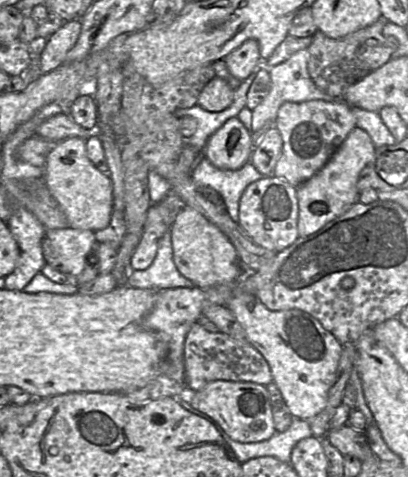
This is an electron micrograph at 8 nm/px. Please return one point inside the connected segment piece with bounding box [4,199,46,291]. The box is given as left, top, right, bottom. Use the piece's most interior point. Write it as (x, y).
(29, 233)

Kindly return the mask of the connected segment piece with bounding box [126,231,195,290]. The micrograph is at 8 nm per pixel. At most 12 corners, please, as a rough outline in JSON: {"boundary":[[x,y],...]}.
{"boundary":[[169,231],[146,269],[126,285],[152,290],[195,287],[174,263]]}

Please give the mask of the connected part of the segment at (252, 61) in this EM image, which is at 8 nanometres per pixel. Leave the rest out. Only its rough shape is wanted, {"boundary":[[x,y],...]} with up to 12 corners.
{"boundary":[[258,42],[225,56],[232,76],[245,80],[262,66]]}

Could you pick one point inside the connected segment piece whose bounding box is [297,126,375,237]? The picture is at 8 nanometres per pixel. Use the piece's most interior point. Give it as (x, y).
(332, 190)

